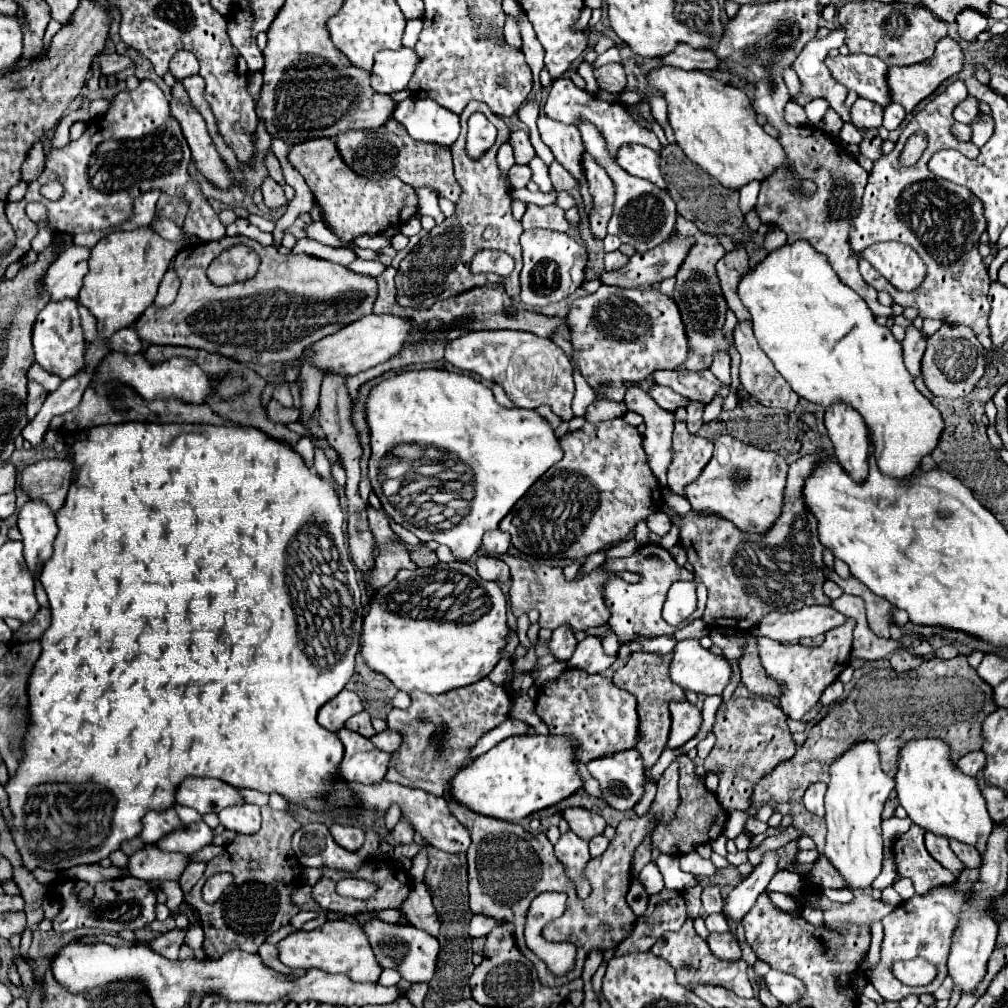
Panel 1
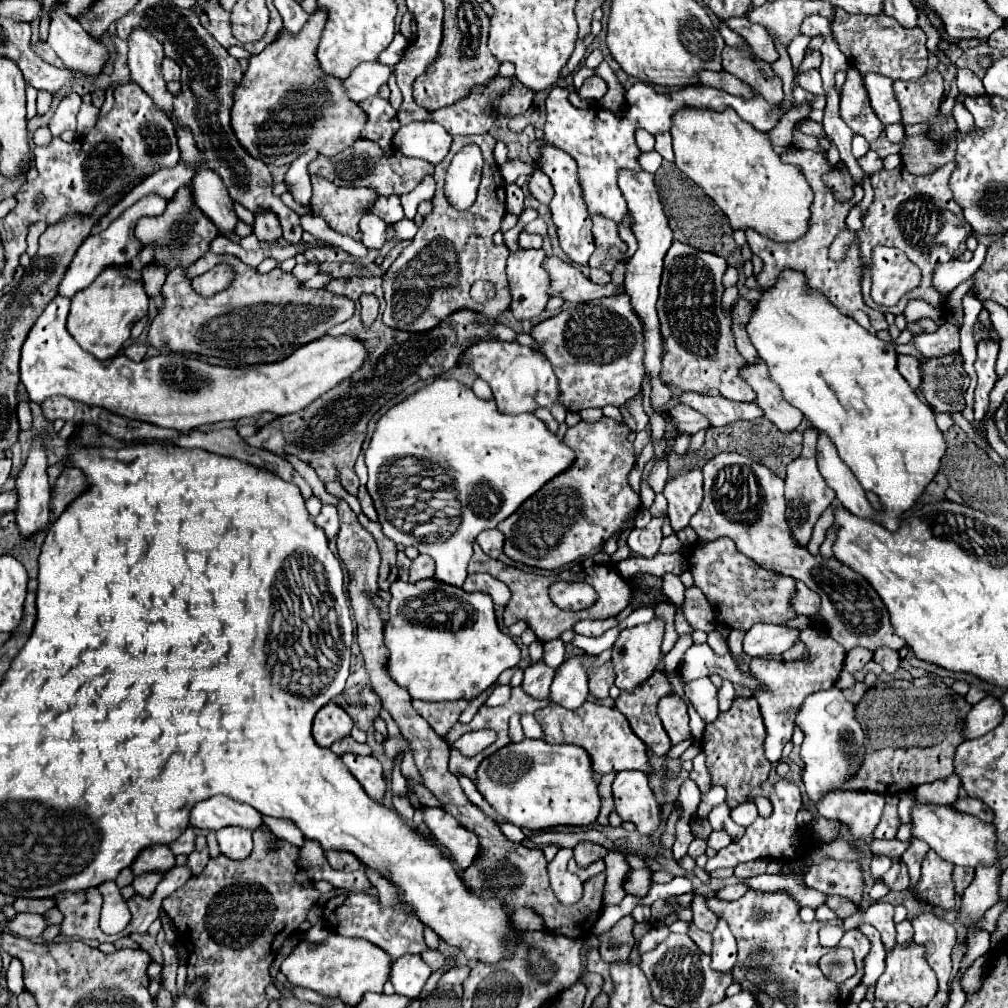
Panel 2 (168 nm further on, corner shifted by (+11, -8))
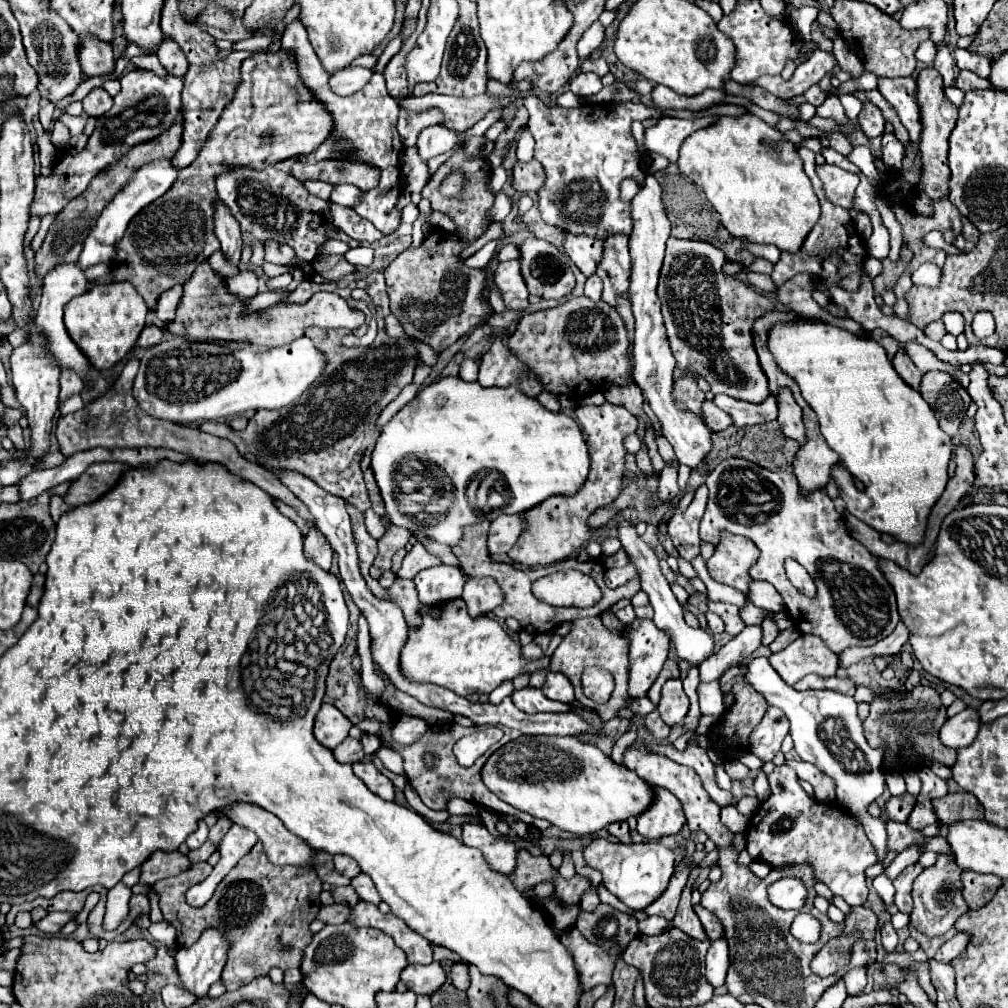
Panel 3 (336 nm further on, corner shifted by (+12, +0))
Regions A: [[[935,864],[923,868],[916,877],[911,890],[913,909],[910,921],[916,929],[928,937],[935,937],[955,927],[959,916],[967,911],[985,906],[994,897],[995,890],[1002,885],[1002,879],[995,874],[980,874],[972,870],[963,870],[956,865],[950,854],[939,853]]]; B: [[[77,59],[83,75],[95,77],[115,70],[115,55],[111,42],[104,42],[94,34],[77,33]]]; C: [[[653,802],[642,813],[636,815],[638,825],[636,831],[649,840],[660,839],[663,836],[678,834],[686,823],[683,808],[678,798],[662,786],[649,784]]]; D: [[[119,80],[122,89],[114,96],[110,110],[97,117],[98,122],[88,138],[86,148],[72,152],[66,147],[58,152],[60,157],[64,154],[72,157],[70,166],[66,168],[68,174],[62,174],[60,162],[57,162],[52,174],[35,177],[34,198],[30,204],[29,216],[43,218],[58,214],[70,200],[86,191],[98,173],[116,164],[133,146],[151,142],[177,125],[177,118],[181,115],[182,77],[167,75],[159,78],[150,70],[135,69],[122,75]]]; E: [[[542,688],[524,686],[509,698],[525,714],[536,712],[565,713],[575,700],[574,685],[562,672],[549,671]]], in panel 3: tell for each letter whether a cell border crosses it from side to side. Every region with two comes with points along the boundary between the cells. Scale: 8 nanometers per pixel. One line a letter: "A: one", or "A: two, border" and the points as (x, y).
A: two, border (962, 871), (960, 873), (961, 896), (970, 909)
B: one
C: one
D: one
E: two, border (541, 688), (548, 697), (570, 705)

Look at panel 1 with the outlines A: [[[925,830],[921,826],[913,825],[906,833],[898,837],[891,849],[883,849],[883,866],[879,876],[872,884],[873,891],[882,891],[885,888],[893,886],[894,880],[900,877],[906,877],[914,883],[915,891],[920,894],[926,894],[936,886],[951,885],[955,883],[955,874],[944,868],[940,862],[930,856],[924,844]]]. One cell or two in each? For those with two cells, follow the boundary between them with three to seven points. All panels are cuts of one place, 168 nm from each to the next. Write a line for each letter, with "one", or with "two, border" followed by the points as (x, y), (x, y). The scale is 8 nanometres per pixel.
A: two, border (891, 848), (894, 862), (898, 875)

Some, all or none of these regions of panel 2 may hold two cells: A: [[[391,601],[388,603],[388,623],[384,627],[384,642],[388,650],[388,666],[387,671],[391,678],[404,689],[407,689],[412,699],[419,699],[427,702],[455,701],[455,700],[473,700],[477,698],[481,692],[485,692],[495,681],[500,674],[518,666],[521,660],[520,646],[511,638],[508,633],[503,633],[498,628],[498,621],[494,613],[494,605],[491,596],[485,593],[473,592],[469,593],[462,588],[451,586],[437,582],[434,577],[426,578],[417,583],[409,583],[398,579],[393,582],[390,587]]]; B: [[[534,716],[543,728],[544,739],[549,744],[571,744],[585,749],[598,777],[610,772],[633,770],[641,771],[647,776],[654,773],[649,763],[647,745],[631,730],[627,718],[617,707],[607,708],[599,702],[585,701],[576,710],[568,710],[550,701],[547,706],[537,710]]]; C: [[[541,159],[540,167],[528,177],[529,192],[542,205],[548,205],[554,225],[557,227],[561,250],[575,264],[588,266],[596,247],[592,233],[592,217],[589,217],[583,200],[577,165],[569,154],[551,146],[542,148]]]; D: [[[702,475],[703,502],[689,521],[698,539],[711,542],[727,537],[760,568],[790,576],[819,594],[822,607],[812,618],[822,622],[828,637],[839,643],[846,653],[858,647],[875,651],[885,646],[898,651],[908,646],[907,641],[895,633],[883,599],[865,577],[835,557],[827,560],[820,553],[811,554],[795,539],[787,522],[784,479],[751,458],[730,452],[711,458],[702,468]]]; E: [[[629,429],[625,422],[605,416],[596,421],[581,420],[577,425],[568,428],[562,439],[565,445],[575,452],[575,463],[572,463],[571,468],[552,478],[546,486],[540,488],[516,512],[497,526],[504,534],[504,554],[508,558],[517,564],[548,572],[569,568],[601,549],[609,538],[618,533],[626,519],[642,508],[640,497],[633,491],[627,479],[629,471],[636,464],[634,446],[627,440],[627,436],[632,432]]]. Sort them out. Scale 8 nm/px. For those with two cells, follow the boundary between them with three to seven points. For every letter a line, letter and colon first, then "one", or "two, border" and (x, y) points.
A: one
B: one
C: two, border (538, 168), (549, 178), (552, 185), (553, 194), (548, 205)
D: one
E: one

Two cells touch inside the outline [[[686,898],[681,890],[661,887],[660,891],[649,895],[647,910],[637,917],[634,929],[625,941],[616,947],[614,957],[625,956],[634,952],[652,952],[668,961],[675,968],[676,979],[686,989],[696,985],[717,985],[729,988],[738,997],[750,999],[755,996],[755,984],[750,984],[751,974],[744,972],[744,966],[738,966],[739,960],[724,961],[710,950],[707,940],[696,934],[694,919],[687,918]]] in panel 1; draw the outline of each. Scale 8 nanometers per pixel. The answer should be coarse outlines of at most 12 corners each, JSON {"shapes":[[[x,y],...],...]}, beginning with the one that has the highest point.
{"shapes":[[[684,893],[649,895],[614,957],[649,951],[685,924]],[[694,919],[662,933],[652,952],[686,989],[729,988],[755,996],[739,960],[724,961],[696,934]]]}

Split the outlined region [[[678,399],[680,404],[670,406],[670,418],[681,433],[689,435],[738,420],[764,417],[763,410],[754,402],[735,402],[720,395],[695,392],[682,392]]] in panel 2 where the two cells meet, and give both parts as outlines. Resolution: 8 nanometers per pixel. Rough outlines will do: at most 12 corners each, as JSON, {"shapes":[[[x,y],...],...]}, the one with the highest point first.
{"shapes":[[[682,392],[681,404],[704,414],[712,427],[755,420],[754,402]],[[681,403],[670,418],[689,435],[712,427],[704,414]]]}

